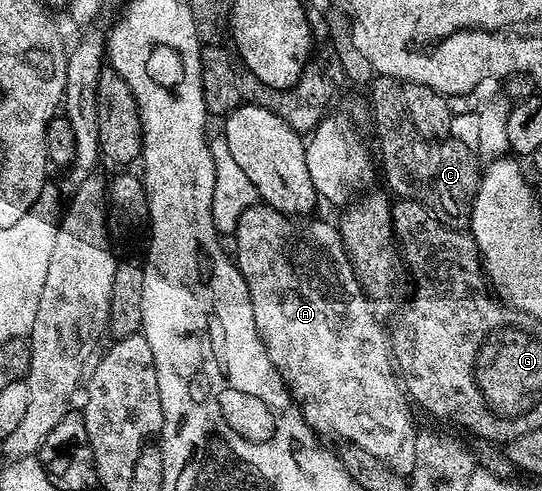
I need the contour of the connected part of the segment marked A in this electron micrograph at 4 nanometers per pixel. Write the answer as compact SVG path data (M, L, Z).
M258 202L255 203L253 208L249 208L248 211L244 213L244 215L240 218L240 222L238 223L238 227L236 231L233 233L232 239L234 239L234 244L238 247L238 256L236 252L236 263L238 269L240 270L240 274L243 278L248 282L248 294L250 295L250 301L252 302L252 318L256 322L256 330L258 331L258 339L264 342L264 350L268 354L268 358L270 359L270 364L272 366L276 366L276 370L280 374L280 378L286 384L286 389L290 392L290 397L294 399L295 404L298 405L299 408L302 409L302 416L308 422L308 426L313 428L315 433L323 434L322 432L339 432L342 436L347 436L349 443L356 447L359 447L363 450L368 451L368 453L372 454L372 457L378 458L379 462L385 464L392 471L408 474L412 470L413 463L415 461L415 453L416 446L410 443L410 437L407 435L410 432L410 426L414 422L416 422L415 417L410 414L411 405L408 403L408 397L400 383L399 377L396 375L395 369L392 367L392 344L388 339L387 333L386 336L382 333L382 328L378 325L377 320L374 318L373 312L370 310L372 307L371 301L368 299L365 292L362 290L362 283L358 281L358 275L354 272L354 267L352 266L352 262L350 261L350 255L346 252L345 246L342 244L342 233L339 231L337 227L334 228L330 224L325 224L322 220L314 220L315 218L306 218L299 222L297 219L286 216L282 212L277 212L275 208L267 208L265 204Z

